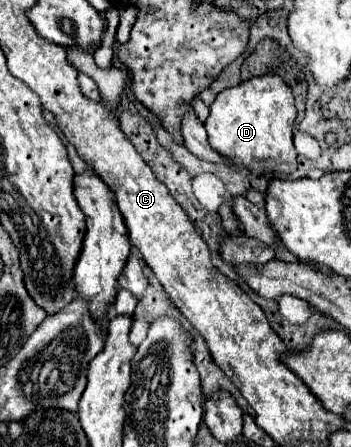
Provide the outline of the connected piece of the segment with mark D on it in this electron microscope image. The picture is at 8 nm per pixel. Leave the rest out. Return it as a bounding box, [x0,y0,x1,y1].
[204,75,296,177]

